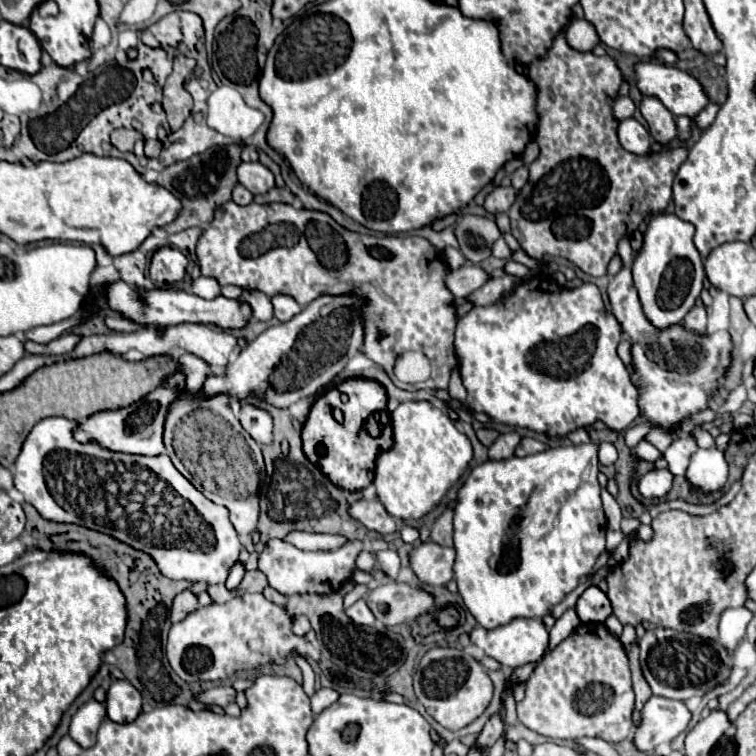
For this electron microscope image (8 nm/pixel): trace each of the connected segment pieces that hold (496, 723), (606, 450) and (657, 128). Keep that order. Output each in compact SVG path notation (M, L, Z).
M503 710L495 712L495 714L487 720L483 732L481 732L479 738L477 738L477 744L479 744L479 746L493 746L493 744L499 740L501 734L503 734Z
M601 442L601 444L599 444L599 462L605 464L605 466L609 466L609 464L613 464L615 460L617 460L617 450L615 450L615 446L609 444L609 442Z
M643 96L639 110L649 124L651 136L657 142L667 144L669 140L673 140L677 136L677 126L675 126L673 114L661 104L661 100L653 100L653 96Z

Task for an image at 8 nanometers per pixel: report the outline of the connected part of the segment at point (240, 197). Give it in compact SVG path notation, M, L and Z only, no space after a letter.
M237 184L237 186L235 186L235 190L233 190L233 202L241 204L241 206L249 206L249 204L253 202L253 194L251 194L245 186Z

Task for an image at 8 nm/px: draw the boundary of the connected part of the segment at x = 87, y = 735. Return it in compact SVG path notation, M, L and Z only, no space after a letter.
M89 700L73 716L69 736L83 748L93 746L97 740L97 728L103 718L105 718L105 704L97 700Z

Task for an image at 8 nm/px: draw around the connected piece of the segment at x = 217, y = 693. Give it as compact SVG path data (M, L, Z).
M217 686L205 692L199 692L195 700L207 704L207 706L225 706L227 702L235 700L235 690L231 686Z

